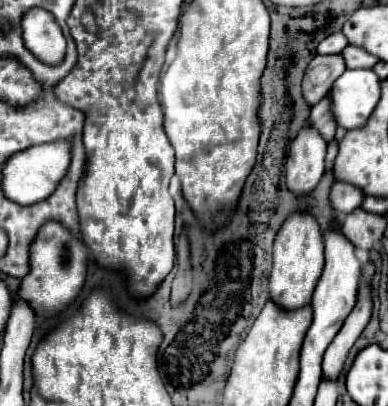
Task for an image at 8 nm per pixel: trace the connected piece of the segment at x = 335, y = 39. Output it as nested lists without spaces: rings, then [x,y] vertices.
[[[332,33],[318,45],[320,55],[332,55],[332,53],[342,53],[342,49],[348,45],[344,33]]]

